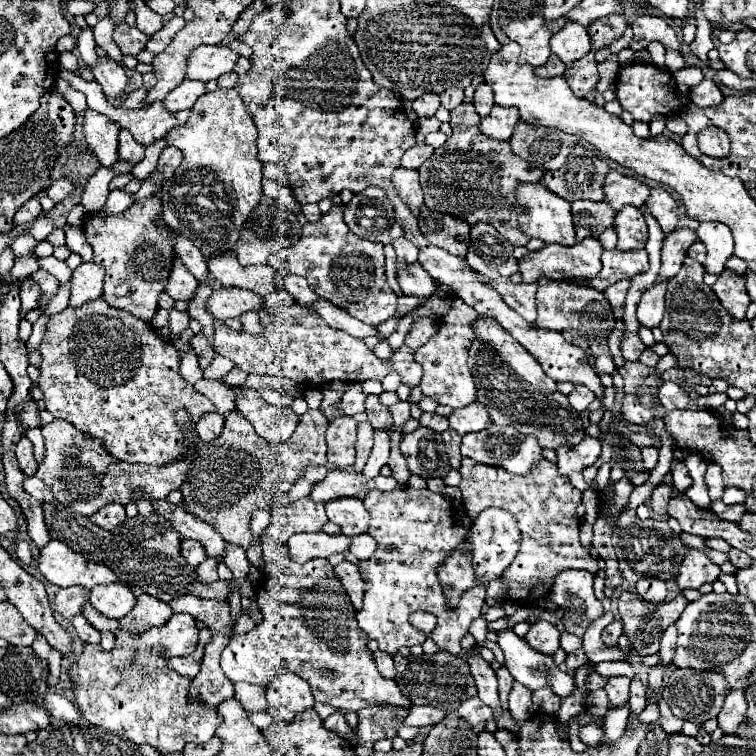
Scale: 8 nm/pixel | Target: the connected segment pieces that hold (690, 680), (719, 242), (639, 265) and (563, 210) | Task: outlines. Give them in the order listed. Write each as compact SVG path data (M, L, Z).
M673 667L663 681L661 697L669 703L675 717L693 721L695 725L703 725L707 719L719 715L723 701L727 695L727 683L723 683L723 675L715 675L715 671L691 671L691 669L677 669Z
M701 223L697 229L699 241L707 249L707 259L703 263L707 273L719 275L725 269L727 259L733 255L733 235L723 223Z
M639 249L639 251L603 251L603 269L599 271L599 275L595 279L571 279L573 283L585 285L585 287L593 287L597 291L607 289L611 283L617 283L621 279L631 279L639 273L645 273L649 269L649 259L647 259L647 251Z
M527 183L527 185L519 185L517 203L525 207L523 215L519 217L519 225L527 237L535 237L545 243L575 245L575 227L571 221L571 205L565 199L559 199L541 183L537 183L537 185Z

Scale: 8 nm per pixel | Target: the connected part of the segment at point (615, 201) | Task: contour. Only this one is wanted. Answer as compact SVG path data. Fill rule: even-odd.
M609 171L609 175L603 181L603 193L605 201L615 211L621 211L625 205L633 207L645 205L649 197L649 187L645 183L639 183L637 179L621 175L619 171Z

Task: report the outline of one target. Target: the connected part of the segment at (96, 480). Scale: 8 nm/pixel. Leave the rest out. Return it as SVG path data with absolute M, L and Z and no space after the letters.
M55 419L43 427L43 437L47 455L37 469L37 477L51 489L55 499L59 499L65 507L75 509L83 517L91 517L95 511L113 501L123 505L129 503L133 491L137 489L153 495L155 499L165 499L173 489L181 487L191 461L191 457L187 457L183 461L167 463L165 467L125 463L111 457L99 439L81 433L63 419Z

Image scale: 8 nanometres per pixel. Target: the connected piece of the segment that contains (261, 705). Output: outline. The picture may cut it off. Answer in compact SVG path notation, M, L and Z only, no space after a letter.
M237 683L235 685L235 699L243 705L247 711L267 711L267 699L265 689L251 683Z

